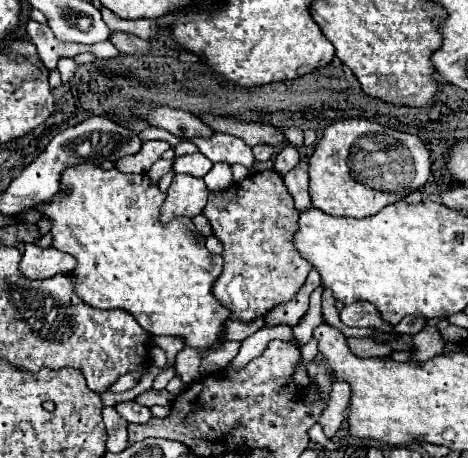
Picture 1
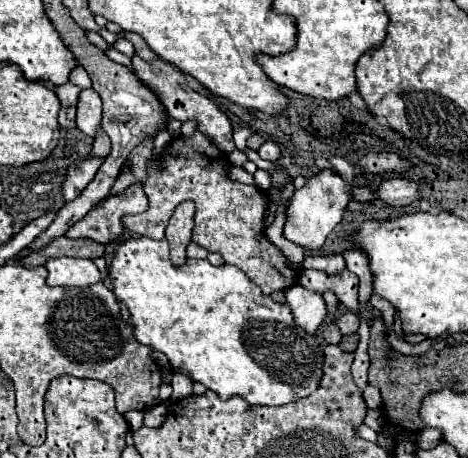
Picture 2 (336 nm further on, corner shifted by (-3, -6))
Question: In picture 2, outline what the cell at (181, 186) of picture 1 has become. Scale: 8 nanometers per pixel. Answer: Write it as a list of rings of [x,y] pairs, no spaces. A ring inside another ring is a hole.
[[[183,201],[177,205],[173,217],[169,219],[169,225],[165,229],[165,239],[169,241],[171,247],[171,263],[173,265],[183,265],[185,263],[185,247],[191,241],[191,229],[193,229],[193,213],[195,205],[193,201]]]

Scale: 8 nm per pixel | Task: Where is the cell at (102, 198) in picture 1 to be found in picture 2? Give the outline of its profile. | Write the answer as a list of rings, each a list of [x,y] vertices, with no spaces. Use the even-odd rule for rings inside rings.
[[[129,237],[117,243],[117,249],[113,253],[113,261],[109,263],[109,275],[107,275],[109,283],[111,283],[111,291],[115,293],[117,301],[127,305],[129,313],[131,313],[131,323],[133,323],[133,335],[139,343],[149,345],[155,351],[161,351],[169,357],[173,371],[179,373],[189,373],[193,381],[203,383],[207,389],[215,391],[221,399],[227,399],[231,395],[243,395],[251,405],[285,405],[291,403],[291,399],[301,399],[311,395],[311,391],[315,391],[317,383],[319,383],[319,375],[321,375],[321,365],[323,365],[323,351],[319,347],[319,339],[307,335],[303,329],[295,327],[293,317],[291,317],[291,309],[287,305],[279,305],[275,303],[271,297],[263,297],[263,293],[259,291],[259,287],[255,287],[247,275],[237,269],[235,265],[221,265],[221,267],[213,267],[207,259],[187,259],[185,265],[175,267],[169,261],[169,253],[167,253],[167,241],[153,241],[147,237]]]

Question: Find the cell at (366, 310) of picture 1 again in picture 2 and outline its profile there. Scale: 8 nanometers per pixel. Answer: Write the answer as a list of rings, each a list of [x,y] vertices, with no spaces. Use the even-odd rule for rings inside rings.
[[[345,311],[345,313],[337,319],[337,325],[339,325],[339,329],[341,329],[343,335],[353,335],[353,333],[357,333],[357,329],[359,329],[359,317],[357,317],[355,313],[351,313],[351,311]]]

